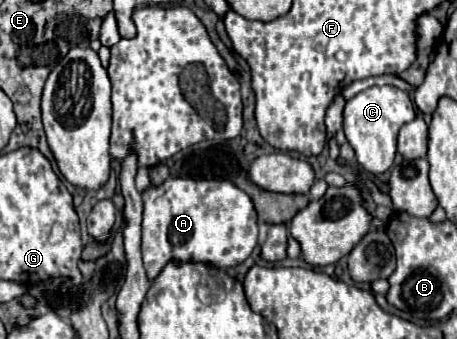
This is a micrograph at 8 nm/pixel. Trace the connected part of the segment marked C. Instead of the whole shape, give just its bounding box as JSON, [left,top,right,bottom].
[343,85,415,175]

